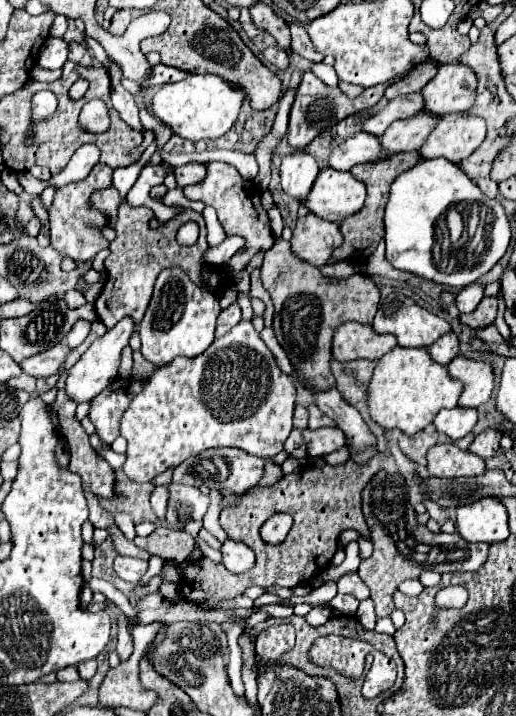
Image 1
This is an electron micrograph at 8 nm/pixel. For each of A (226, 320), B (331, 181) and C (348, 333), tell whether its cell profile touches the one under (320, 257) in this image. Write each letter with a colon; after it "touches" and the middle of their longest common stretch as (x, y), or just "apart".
A: apart
B: touches (323, 219)
C: apart

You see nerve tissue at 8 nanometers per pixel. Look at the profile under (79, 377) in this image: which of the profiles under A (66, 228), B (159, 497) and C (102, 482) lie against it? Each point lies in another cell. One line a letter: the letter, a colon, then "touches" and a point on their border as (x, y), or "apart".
A: apart
B: apart
C: touches (69, 397)

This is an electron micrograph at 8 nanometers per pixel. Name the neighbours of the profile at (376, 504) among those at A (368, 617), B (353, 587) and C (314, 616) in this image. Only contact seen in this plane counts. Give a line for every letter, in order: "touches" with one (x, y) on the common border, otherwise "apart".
A: touches (374, 608)
B: touches (365, 584)
C: apart

